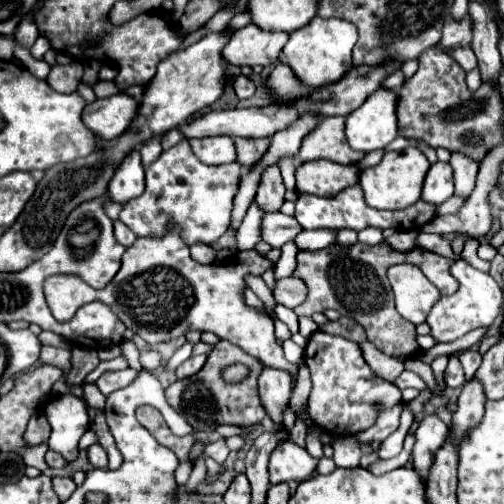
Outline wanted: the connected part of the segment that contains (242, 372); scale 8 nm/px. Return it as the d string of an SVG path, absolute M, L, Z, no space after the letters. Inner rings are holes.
M232 364L232 366L226 366L226 368L224 368L222 378L224 378L226 382L230 382L230 384L238 384L238 382L246 380L248 374L250 374L248 366L244 366L244 364Z

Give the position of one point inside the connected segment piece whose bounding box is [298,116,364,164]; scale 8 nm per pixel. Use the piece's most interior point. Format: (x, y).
(327, 141)

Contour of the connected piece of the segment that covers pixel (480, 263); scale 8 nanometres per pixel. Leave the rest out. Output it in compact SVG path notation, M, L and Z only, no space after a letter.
M466 240L463 251L461 252L462 258L472 265L474 268L481 270L483 272L489 272L490 263L480 259L477 255L477 249L479 243L475 240Z

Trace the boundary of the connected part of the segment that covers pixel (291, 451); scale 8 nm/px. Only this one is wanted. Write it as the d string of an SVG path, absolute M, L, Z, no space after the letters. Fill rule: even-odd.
M286 440L270 456L270 482L302 482L316 472L318 460L312 458L304 448Z

